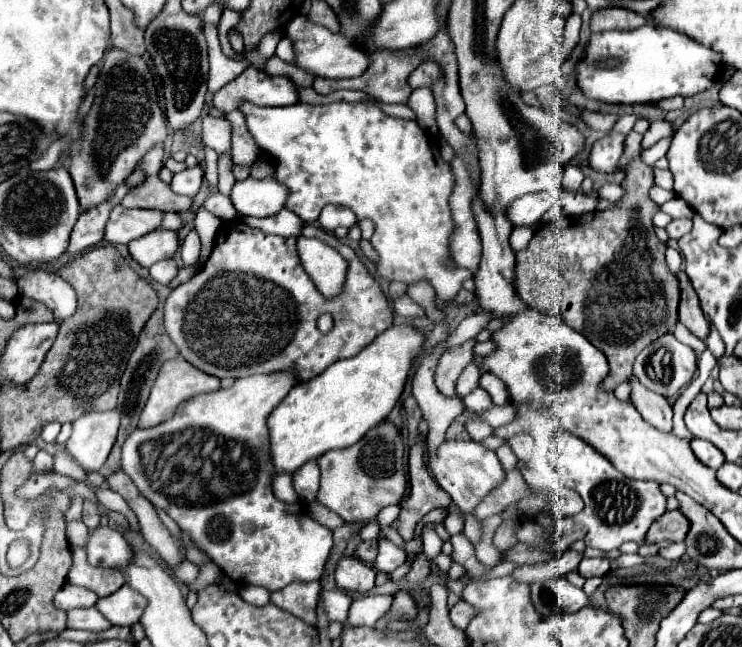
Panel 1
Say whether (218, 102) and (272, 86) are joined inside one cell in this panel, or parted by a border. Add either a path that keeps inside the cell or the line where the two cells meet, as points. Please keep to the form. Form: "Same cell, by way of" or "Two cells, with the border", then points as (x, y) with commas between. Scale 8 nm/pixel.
Same cell, by way of (245, 92)

